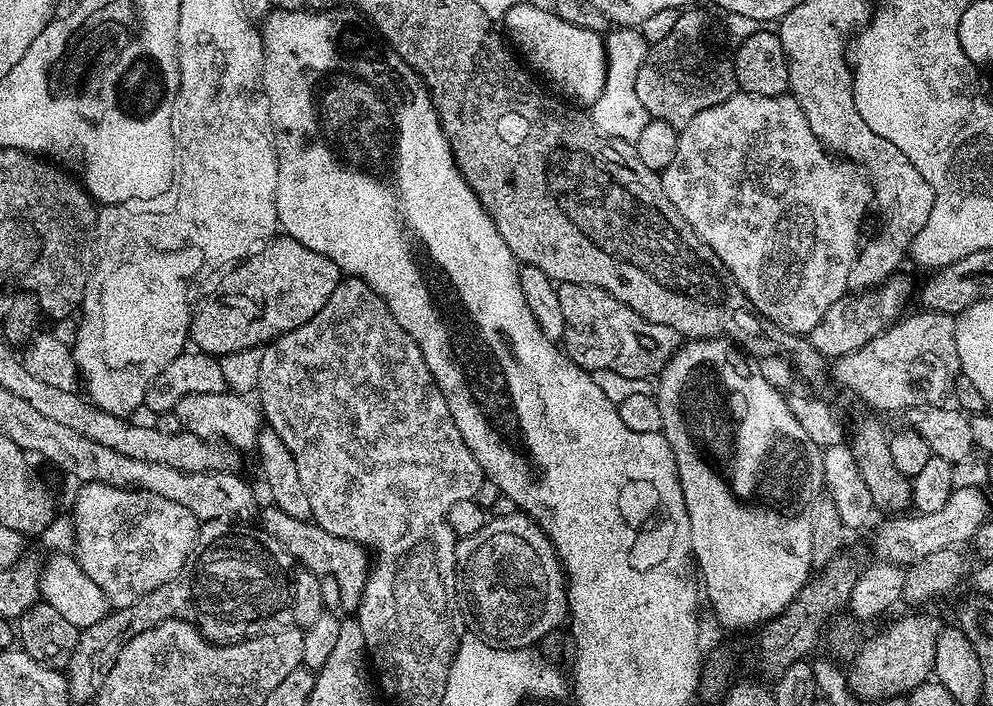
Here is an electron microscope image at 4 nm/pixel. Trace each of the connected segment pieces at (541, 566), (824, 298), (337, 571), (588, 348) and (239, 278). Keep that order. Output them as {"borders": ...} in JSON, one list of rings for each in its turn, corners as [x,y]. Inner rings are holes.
{"borders":[[[[511,510],[505,516],[481,526],[469,536],[461,535],[456,542],[456,576],[464,587],[464,608],[473,624],[475,635],[495,644],[497,648],[532,648],[544,640],[560,623],[565,623],[568,611],[568,581],[564,566],[556,557],[556,547],[527,514]]],[[[737,91],[735,96],[726,98],[726,102],[710,106],[710,110],[702,110],[702,114],[694,114],[694,118],[690,118],[690,122],[679,129],[676,153],[670,166],[664,168],[660,181],[666,190],[666,198],[674,202],[678,214],[686,218],[700,241],[711,246],[726,271],[736,279],[736,284],[746,294],[749,302],[779,328],[793,334],[812,332],[814,326],[822,322],[822,314],[826,314],[826,310],[830,310],[830,306],[834,306],[834,302],[841,300],[848,292],[850,266],[854,266],[861,251],[860,223],[864,220],[864,211],[867,210],[868,204],[870,208],[873,203],[872,186],[857,165],[840,158],[833,159],[824,143],[814,134],[814,130],[810,130],[810,122],[806,122],[806,114],[795,96],[752,96],[748,92]]],[[[275,506],[259,509],[258,524],[261,528],[265,524],[268,524],[266,528],[272,528],[272,536],[286,549],[297,565],[303,566],[307,571],[315,572],[319,577],[333,576],[338,580],[338,586],[341,587],[340,607],[345,613],[352,614],[359,609],[370,571],[370,556],[363,544],[338,538],[319,528],[315,522],[292,518],[285,510]]],[[[560,284],[556,293],[558,306],[562,306],[563,351],[578,367],[590,373],[613,372],[635,380],[656,378],[682,343],[679,332],[642,318],[630,306],[618,302],[618,298],[601,288]]],[[[291,238],[280,239],[269,240],[267,246],[258,250],[258,254],[235,265],[227,273],[229,276],[209,296],[199,297],[192,314],[190,329],[191,343],[199,351],[209,352],[211,356],[219,358],[234,351],[267,346],[290,330],[310,322],[310,318],[314,318],[314,314],[318,314],[318,310],[326,306],[326,298],[334,294],[334,286],[338,286],[342,279],[340,268],[330,257],[302,246],[302,242]]]]}

